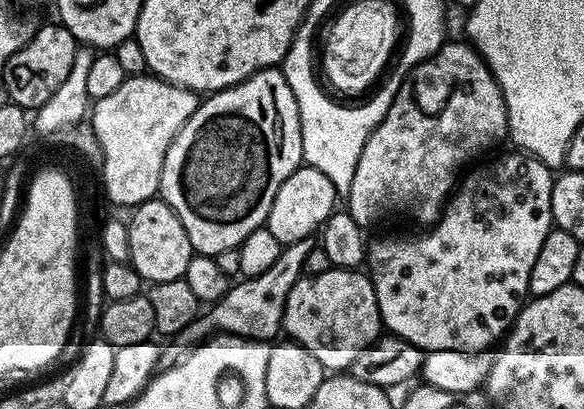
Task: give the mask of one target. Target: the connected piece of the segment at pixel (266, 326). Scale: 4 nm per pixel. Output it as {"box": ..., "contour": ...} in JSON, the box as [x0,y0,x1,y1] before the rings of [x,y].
{"box":[160,239,314,368],"contour":[[[311,239],[285,244],[278,254],[278,262],[274,262],[274,266],[270,266],[270,270],[266,270],[266,274],[237,279],[229,287],[224,297],[209,307],[212,308],[209,312],[207,309],[203,314],[197,316],[194,322],[190,322],[190,326],[186,326],[186,330],[182,330],[176,335],[175,342],[169,343],[172,344],[169,348],[165,347],[161,351],[160,368],[173,368],[181,360],[186,348],[180,344],[195,346],[209,339],[213,333],[241,336],[244,340],[275,341],[279,337],[276,335],[281,335],[284,326],[286,298],[300,277],[305,275],[306,254],[310,254],[312,247],[314,244]]]}

